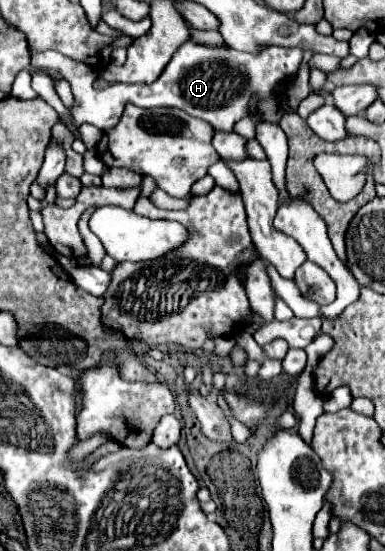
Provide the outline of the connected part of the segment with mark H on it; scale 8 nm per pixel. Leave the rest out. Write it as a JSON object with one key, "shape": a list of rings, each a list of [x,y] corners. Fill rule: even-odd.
{"shape":[[[189,39],[185,45],[177,49],[175,57],[169,61],[169,67],[151,85],[115,83],[101,91],[93,87],[98,78],[98,73],[94,69],[87,67],[85,63],[67,59],[61,53],[55,51],[37,53],[31,57],[31,63],[57,69],[71,83],[75,95],[75,107],[71,109],[71,113],[77,125],[91,123],[99,129],[111,129],[121,119],[125,105],[133,103],[143,109],[175,107],[189,113],[191,117],[211,123],[217,131],[231,133],[235,123],[249,115],[253,97],[257,97],[257,103],[263,99],[279,97],[281,83],[287,81],[291,75],[297,75],[301,59],[303,59],[301,49],[281,49],[273,45],[269,49],[261,49],[261,53],[241,53],[237,49],[229,49],[229,45],[209,47]]]}

